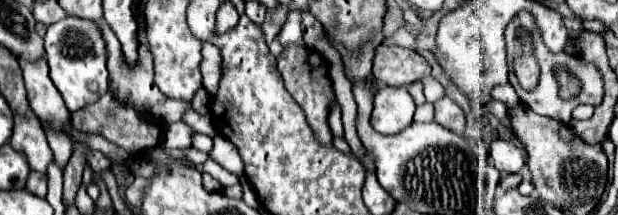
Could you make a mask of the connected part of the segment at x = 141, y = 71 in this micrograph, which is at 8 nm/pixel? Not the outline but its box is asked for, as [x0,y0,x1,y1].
[96,20,190,124]

